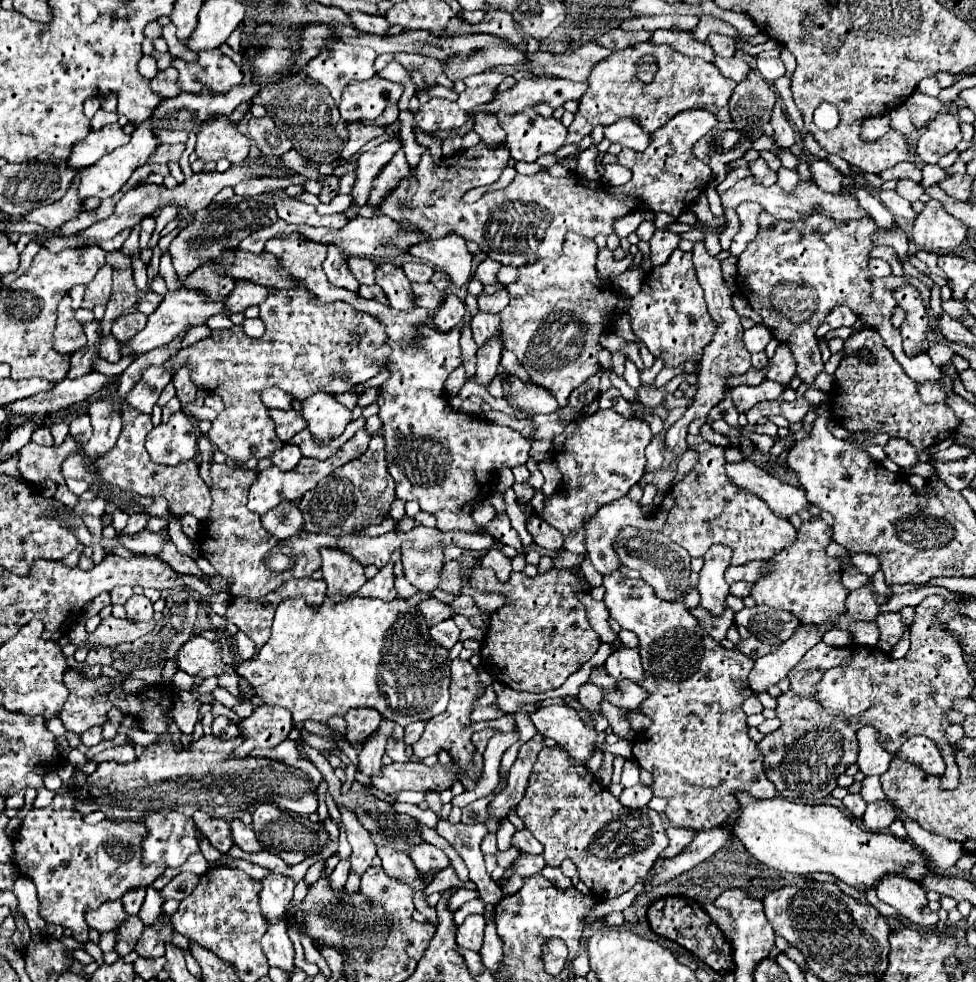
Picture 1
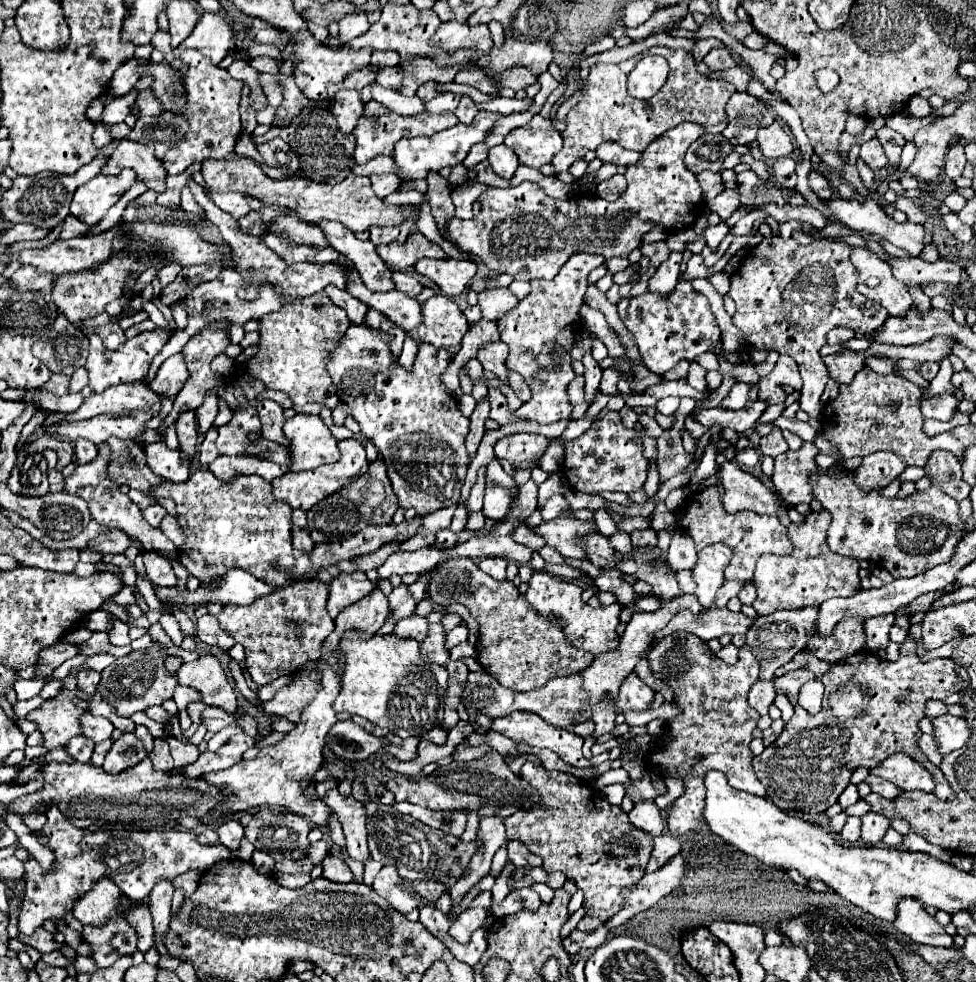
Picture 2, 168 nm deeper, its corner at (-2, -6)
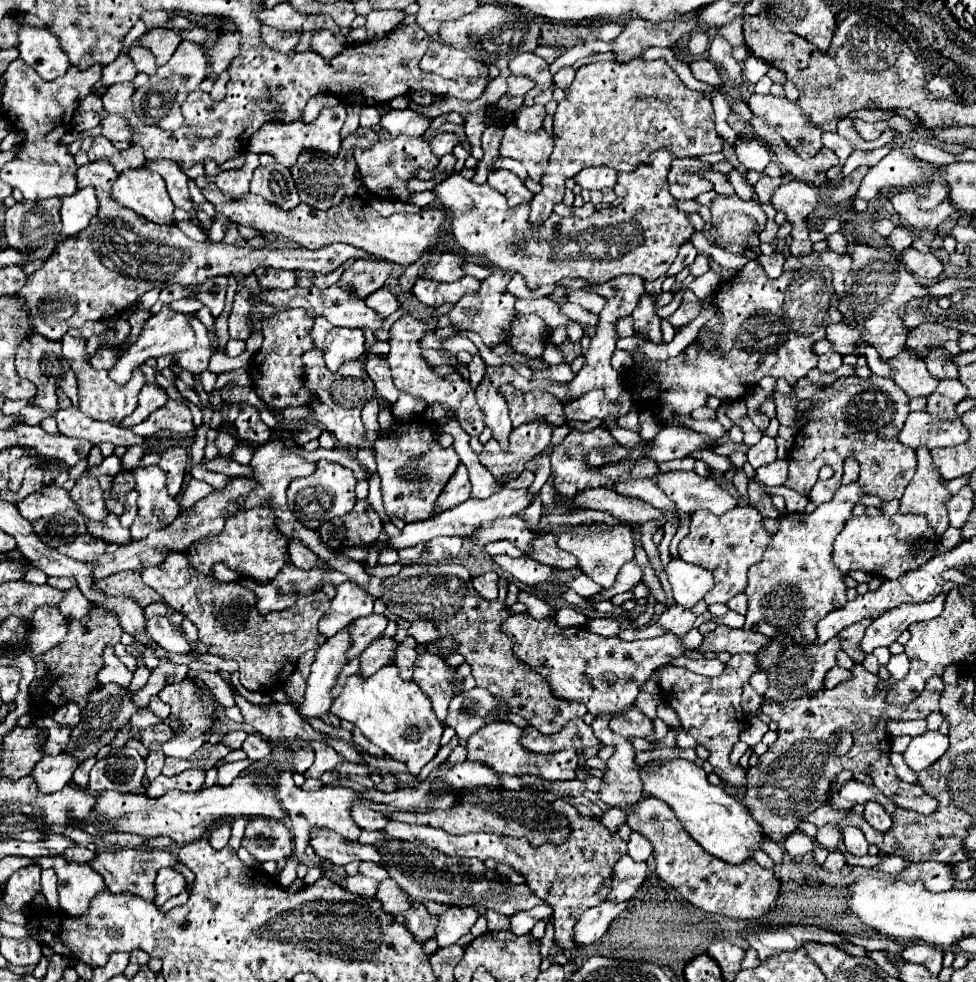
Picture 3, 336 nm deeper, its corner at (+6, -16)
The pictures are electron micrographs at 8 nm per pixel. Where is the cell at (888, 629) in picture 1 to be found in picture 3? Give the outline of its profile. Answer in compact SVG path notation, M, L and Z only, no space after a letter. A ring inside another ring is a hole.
M861 620L859 624L851 624L849 628L843 628L843 632L837 634L839 642L841 642L841 650L853 660L853 662L863 662L865 654L859 648L859 642L863 638L863 632L867 628L867 624L871 624L871 620Z

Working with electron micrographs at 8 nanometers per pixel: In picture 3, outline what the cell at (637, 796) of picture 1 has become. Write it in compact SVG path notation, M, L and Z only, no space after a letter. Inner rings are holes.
M637 832L631 834L631 840L629 840L629 852L627 852L635 862L647 862L649 856L653 854L651 852L651 842L647 842L647 838L639 836Z

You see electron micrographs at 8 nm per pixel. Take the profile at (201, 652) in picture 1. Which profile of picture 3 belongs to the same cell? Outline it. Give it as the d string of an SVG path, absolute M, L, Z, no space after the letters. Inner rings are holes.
M191 678L179 684L169 684L159 692L159 698L171 706L169 728L173 734L187 734L189 738L201 736L209 730L209 716L217 712L217 702L199 688Z

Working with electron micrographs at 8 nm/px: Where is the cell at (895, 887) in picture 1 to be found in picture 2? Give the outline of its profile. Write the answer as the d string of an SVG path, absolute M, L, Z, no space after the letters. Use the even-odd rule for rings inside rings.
M901 898L897 902L897 918L893 926L907 934L917 944L929 946L953 946L953 938L945 932L945 928L925 912L925 906L915 898Z

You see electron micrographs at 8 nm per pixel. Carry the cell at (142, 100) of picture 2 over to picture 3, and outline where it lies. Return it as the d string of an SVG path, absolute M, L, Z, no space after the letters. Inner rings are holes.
M105 116L101 120L101 136L109 142L121 142L131 138L131 130L121 116Z

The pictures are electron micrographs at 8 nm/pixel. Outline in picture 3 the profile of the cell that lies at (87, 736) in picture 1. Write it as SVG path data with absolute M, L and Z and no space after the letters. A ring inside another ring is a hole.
M43 756L31 770L31 776L41 794L53 794L71 782L75 768L77 760L73 756Z

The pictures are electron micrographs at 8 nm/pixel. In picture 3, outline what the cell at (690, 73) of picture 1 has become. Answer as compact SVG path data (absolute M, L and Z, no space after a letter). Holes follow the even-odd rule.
M631 60L631 64L593 62L589 66L579 68L567 98L559 102L553 128L555 148L549 158L549 166L543 174L543 190L535 194L529 212L529 222L535 226L541 226L553 214L553 206L563 200L565 180L573 178L579 170L587 166L609 166L617 172L633 172L637 166L645 164L651 152L661 148L669 150L673 158L711 154L721 152L723 148L723 140L715 132L711 102L705 100L699 92L689 90L665 60Z

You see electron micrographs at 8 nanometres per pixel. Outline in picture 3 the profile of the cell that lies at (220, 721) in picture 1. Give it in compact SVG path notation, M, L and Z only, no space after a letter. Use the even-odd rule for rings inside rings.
M243 730L233 731L224 735L221 743L229 747L231 750L241 750L245 738L247 738L247 732L243 732Z

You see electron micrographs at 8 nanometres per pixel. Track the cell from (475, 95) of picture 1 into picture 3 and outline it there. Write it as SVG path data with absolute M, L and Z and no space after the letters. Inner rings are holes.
M439 134L439 136L435 136L431 140L431 150L435 152L437 158L441 158L441 156L453 152L455 144L457 144L457 136L455 134Z

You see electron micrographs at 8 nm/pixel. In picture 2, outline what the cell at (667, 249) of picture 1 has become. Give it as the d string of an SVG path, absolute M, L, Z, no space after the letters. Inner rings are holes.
M671 252L669 258L661 262L657 272L649 278L649 290L669 294L679 278L679 264L681 264L681 252Z

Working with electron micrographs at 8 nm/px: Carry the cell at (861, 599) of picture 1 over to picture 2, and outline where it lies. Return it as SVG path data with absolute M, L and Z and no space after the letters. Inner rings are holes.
M845 616L837 626L831 638L815 638L815 642L809 642L809 650L825 660L833 662L847 654L855 654L861 648L865 648L865 630L863 630L863 618Z

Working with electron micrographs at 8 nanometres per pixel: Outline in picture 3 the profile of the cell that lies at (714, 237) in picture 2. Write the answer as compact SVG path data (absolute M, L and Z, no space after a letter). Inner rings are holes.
M699 254L699 256L695 258L695 262L691 264L691 268L689 268L689 274L691 274L691 276L701 276L701 274L705 274L707 270L709 270L707 256L705 256L705 254Z

